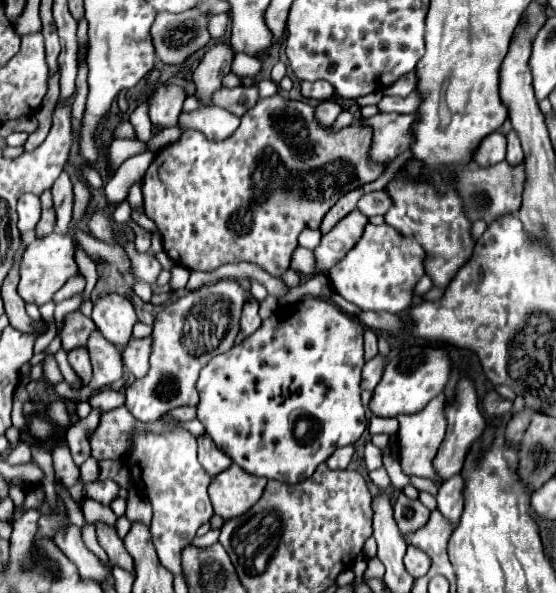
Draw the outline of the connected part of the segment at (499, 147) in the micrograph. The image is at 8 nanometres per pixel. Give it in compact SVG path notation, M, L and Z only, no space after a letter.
M493 132L481 142L481 148L475 152L473 160L479 166L493 166L505 160L505 152L507 152L505 136L501 132Z

